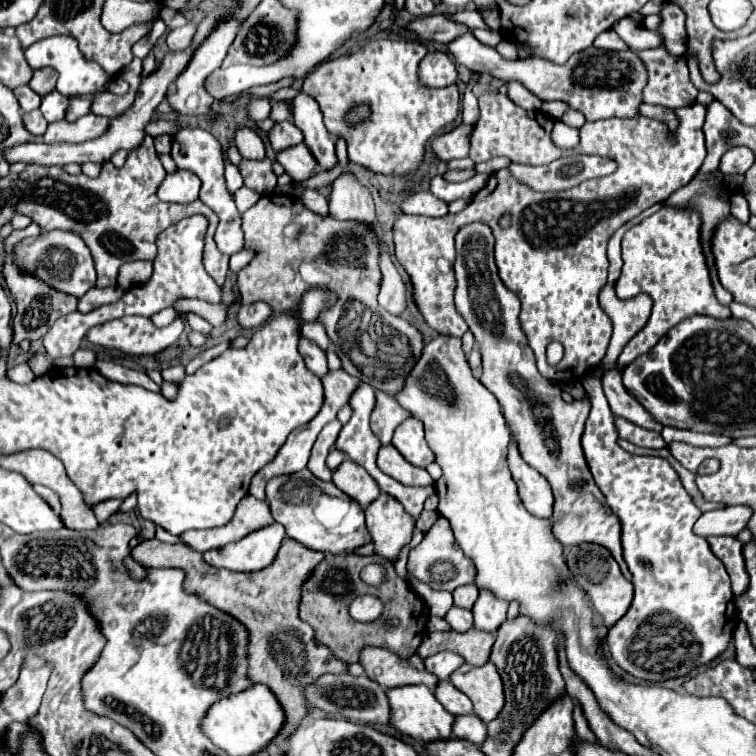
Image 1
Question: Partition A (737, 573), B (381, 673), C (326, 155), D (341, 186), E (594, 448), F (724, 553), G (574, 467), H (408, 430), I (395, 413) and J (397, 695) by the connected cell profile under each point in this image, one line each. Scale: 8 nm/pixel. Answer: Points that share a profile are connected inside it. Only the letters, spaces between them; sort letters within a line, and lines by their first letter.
A F
B
C
D
E
G
H
I
J

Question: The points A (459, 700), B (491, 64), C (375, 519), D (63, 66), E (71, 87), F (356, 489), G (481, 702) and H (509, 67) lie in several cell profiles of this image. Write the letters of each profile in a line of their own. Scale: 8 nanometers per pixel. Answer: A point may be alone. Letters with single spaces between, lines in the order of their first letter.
A
B H
C
D E
F
G

